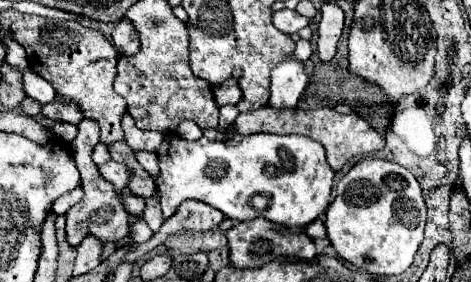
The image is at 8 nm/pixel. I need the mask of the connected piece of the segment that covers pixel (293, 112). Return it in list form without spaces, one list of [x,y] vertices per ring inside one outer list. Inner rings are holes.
[[[273,106],[259,108],[257,112],[239,114],[235,120],[235,128],[239,134],[255,134],[255,132],[273,132],[273,134],[303,134],[311,140],[317,140],[327,150],[327,162],[337,172],[355,156],[363,156],[375,150],[385,148],[385,136],[381,136],[373,126],[369,126],[357,114],[339,114],[333,108],[319,108],[319,110],[301,110],[301,108],[287,108],[279,110]]]

